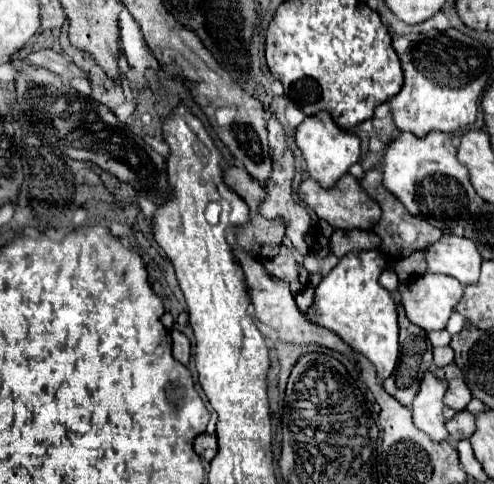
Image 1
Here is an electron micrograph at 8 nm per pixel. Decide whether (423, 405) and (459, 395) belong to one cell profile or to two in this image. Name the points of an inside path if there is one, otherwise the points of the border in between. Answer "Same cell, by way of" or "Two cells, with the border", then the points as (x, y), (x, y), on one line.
Two cells, with the border (433, 370), (434, 374), (437, 377), (443, 377), (447, 379), (447, 381), (449, 381), (448, 389), (446, 390), (443, 399), (445, 407)

